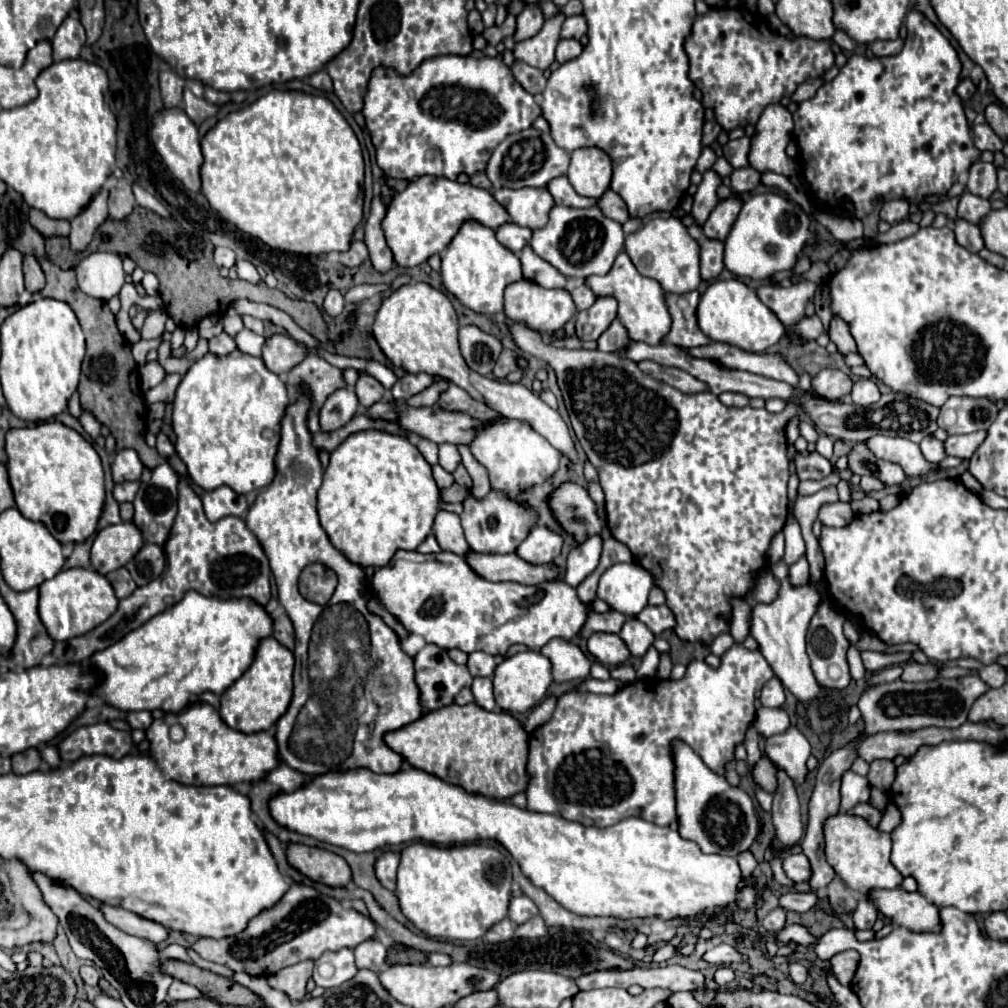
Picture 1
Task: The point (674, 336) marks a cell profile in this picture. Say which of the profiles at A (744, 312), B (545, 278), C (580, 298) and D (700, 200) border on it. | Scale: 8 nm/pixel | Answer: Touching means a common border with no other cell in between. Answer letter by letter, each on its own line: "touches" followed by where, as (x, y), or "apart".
A: touches (697, 319)
B: apart
C: apart
D: apart

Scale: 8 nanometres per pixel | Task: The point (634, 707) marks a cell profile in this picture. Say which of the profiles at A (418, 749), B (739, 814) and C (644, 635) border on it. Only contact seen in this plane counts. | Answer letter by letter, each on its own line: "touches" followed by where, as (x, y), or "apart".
A: touches (526, 763)
B: touches (673, 767)
C: apart

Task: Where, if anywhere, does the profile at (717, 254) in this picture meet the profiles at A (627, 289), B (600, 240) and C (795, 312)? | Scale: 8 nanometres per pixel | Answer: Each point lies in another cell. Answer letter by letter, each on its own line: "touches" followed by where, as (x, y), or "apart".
A: apart
B: apart
C: apart

